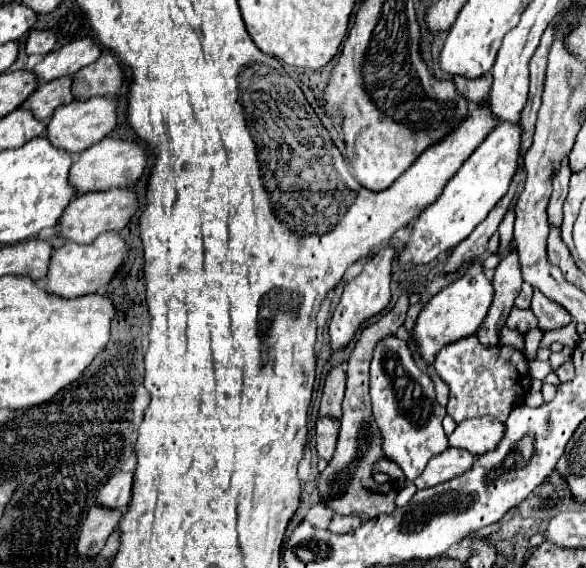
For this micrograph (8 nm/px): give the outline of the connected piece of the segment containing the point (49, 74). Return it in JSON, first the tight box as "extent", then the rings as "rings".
{"extent":[34,39,100,81],"rings":[[[76,39],[56,51],[50,51],[34,69],[38,81],[52,81],[64,75],[74,75],[82,67],[94,63],[100,57],[100,47],[90,39]]]}

